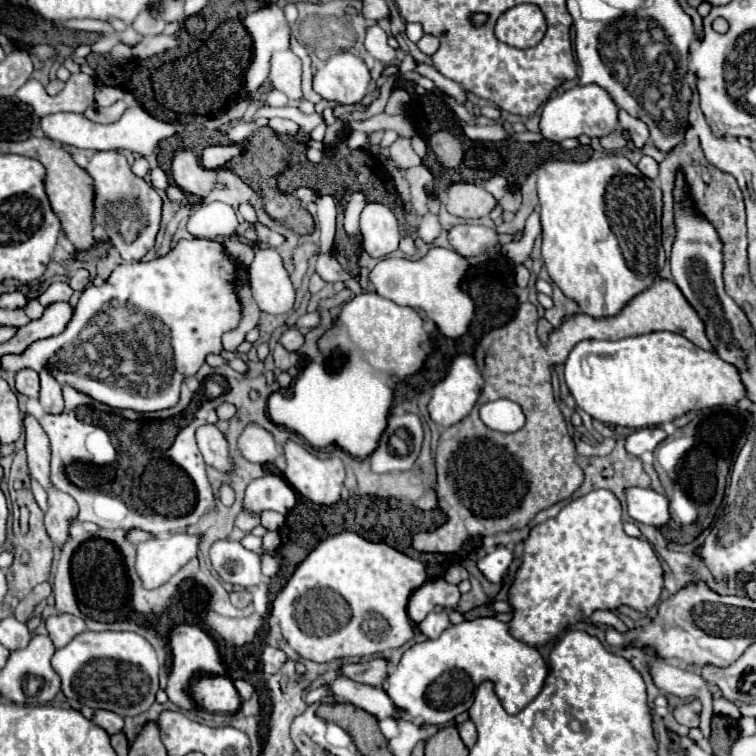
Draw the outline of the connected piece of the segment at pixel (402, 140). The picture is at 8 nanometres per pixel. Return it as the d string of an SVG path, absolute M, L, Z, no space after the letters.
M399 137L389 151L391 151L391 161L397 169L409 169L421 163L421 157L417 157L417 153L413 151L409 137Z

